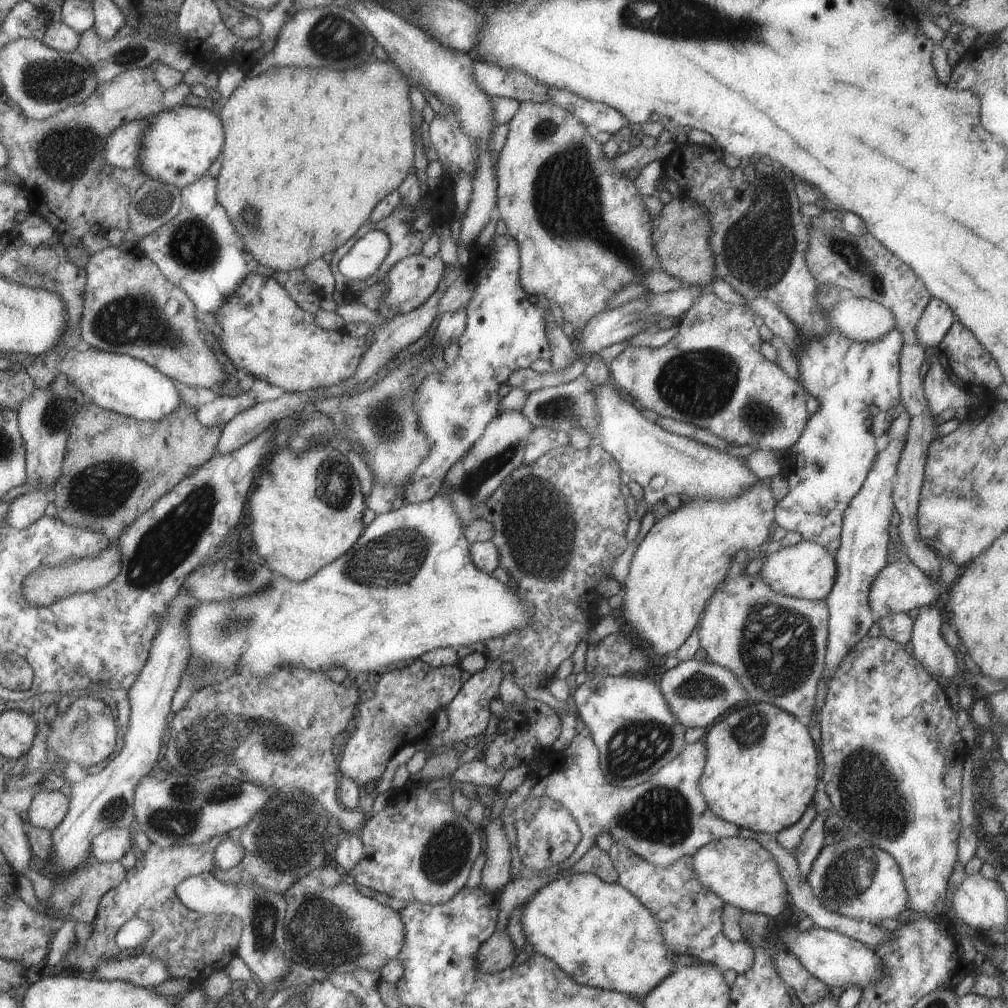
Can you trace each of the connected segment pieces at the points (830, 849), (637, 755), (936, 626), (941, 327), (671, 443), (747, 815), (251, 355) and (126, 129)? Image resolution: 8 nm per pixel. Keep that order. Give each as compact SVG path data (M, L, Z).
M852 833L848 838L845 835L839 842L821 848L806 880L819 904L841 916L877 923L897 917L907 909L907 892L895 860L887 852Z
M650 675L646 676L593 676L587 677L575 692L573 704L580 724L590 731L592 742L598 751L601 774L615 787L635 787L654 776L665 764L673 761L686 746L683 740L685 728L677 722L667 702Z
M925 606L912 622L910 642L913 645L914 659L931 677L941 676L951 685L956 683L958 668L951 649L942 638L941 624L947 619L944 611Z
M932 297L923 313L919 316L919 322L915 324L915 336L921 348L936 348L943 340L943 336L949 330L949 326L956 320L953 312L945 302Z
M590 383L591 394L595 394L595 410L599 412L597 430L592 435L594 443L611 454L620 471L641 487L649 514L655 502L667 495L684 494L692 500L735 498L759 482L759 478L745 466L745 458L735 458L725 451L703 446L691 438L663 430L643 417L636 404L607 383Z
M749 702L747 706L743 706L739 710L733 710L725 718L715 722L711 726L711 730L703 736L703 742L705 742L706 758L703 772L699 776L699 794L703 796L705 806L707 806L708 810L711 810L712 814L715 814L715 817L755 833L765 833L774 836L777 832L796 824L799 818L803 816L803 812L807 810L807 806L811 804L813 794L815 794L815 786L817 786L817 782L820 780L820 776L817 773L817 770L819 770L817 768L819 766L819 758L817 758L815 742L809 735L809 730L807 730L804 721L795 719L791 714L780 710L777 706L763 702Z
M249 273L215 310L221 328L219 344L242 375L250 374L284 393L323 390L353 378L368 348L363 337L351 338L344 330L322 330L314 316L300 310L273 279Z
M145 119L124 123L115 129L113 134L105 140L103 162L115 168L134 171L141 152L143 130L147 122Z

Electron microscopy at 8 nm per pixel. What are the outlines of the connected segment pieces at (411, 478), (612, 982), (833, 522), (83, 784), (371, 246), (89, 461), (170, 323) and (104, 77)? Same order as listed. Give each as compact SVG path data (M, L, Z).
M494 234L487 245L474 245L472 249L472 269L469 274L473 282L473 296L466 305L465 330L457 338L459 351L455 362L445 364L442 371L431 370L431 375L422 377L413 402L417 426L423 430L427 438L427 454L421 462L411 470L407 480L403 482L403 499L408 503L426 502L435 497L447 468L464 456L471 446L482 436L483 428L499 414L499 396L497 391L501 384L507 382L509 374L515 370L529 368L538 359L551 359L549 340L545 336L545 320L543 314L549 312L548 300L543 296L529 296L525 294L519 282L520 259L518 245L507 234Z
M574 873L554 878L522 905L519 921L523 937L535 953L549 958L571 980L587 987L617 991L643 1000L674 970L676 955L667 950L651 912L618 883L604 882L595 874Z
M818 286L816 300L827 330L819 338L807 338L806 333L797 330L801 340L795 353L799 364L797 382L819 401L819 408L810 414L797 442L785 451L782 474L789 490L773 510L776 526L797 532L802 541L823 546L831 556L839 549L844 511L861 489L877 454L870 406L881 412L891 411L900 403L901 392L901 332L893 328L873 342L853 342L843 338L831 326L827 312L844 293L845 290L833 286Z
M183 586L179 592L175 592L175 598L171 598L167 604L167 610L163 612L163 618L149 642L147 662L139 670L135 682L124 693L129 702L129 720L127 728L123 730L119 754L97 774L86 774L80 782L70 781L67 813L59 826L50 832L53 840L51 862L57 868L57 874L68 874L90 860L89 844L95 834L109 828L129 829L134 814L135 786L160 761L171 715L171 702L191 656L185 620L187 614L193 612L193 608L199 604L203 604L203 601L192 598Z
M371 230L359 238L339 260L339 273L351 281L365 280L371 274L377 273L377 268L387 256L389 248L388 237L379 230Z
M85 399L75 409L74 419L69 425L67 450L61 462L59 478L52 489L51 502L55 505L56 518L67 526L99 532L109 542L116 543L117 538L135 518L147 512L163 494L167 494L175 484L187 475L190 476L197 466L214 456L222 426L201 426L196 420L195 412L181 401L173 414L163 416L157 422L143 422L101 409Z
M110 246L88 257L85 272L80 334L89 347L143 360L189 391L211 390L225 380L223 366L197 330L193 302L168 282L151 260L135 249L122 251Z
M93 28L85 30L79 36L79 44L77 44L76 52L83 54L89 64L93 66L95 72L95 80L97 83L109 82L122 74L127 70L146 68L151 62L158 61L166 66L169 66L172 70L185 73L194 61L187 56L184 56L180 50L171 43L159 42L159 40L153 40L147 35L139 34L137 36L123 36L123 38L113 37L111 40L103 40L95 34Z

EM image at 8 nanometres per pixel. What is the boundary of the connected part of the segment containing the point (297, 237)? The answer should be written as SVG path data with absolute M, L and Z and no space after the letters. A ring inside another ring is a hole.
M369 60L363 66L351 70L325 70L325 68L295 68L281 66L265 71L257 76L246 75L243 84L235 88L227 102L218 110L217 116L223 124L224 144L222 163L217 174L215 198L229 218L235 233L243 240L248 252L259 265L277 272L291 272L307 266L311 260L334 252L342 246L358 228L368 220L372 209L407 177L413 170L413 130L411 130L411 109L407 80L393 63Z

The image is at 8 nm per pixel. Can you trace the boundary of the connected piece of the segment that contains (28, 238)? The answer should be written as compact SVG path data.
M29 212L24 220L15 222L13 232L19 234L19 238L29 244L31 248L37 246L53 246L60 240L59 234L41 217L34 212Z

